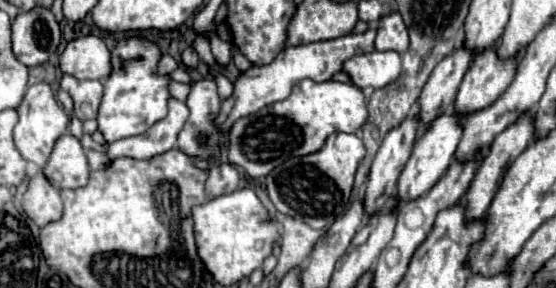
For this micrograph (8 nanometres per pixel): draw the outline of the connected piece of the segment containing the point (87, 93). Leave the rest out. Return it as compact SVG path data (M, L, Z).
M64 74L60 82L62 90L66 90L74 100L74 116L80 120L96 118L100 98L102 98L102 82L100 80L76 80L74 76Z

